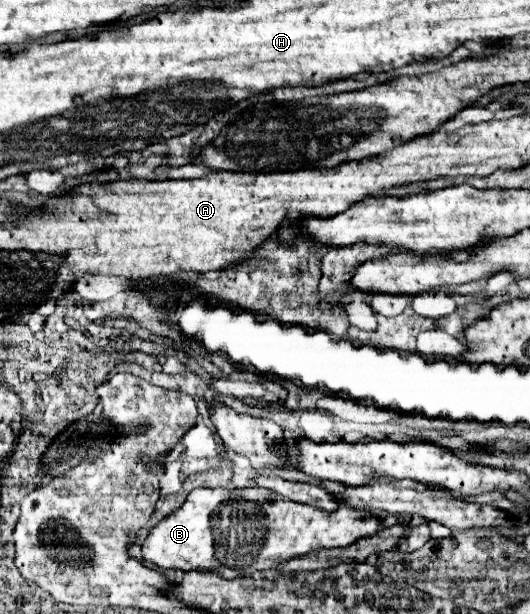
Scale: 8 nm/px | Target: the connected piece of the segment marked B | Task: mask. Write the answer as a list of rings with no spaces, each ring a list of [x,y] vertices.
[[[256,486],[240,492],[242,494],[234,498],[232,492],[226,488],[194,488],[178,510],[170,512],[158,526],[152,528],[146,542],[142,544],[142,558],[160,568],[174,568],[184,572],[190,570],[216,572],[224,578],[236,578],[236,576],[250,576],[254,570],[276,568],[280,562],[296,556],[304,556],[316,548],[350,546],[360,538],[374,536],[382,524],[378,516],[374,514],[368,516],[366,510],[356,510],[344,504],[336,512],[326,512],[310,504],[284,500],[268,488]]]

